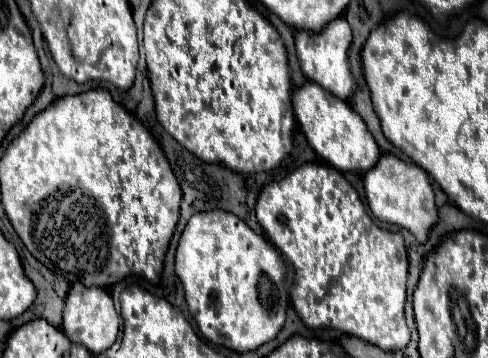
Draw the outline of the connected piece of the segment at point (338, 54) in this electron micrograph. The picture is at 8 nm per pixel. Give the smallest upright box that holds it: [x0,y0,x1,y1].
[295,16,357,100]

